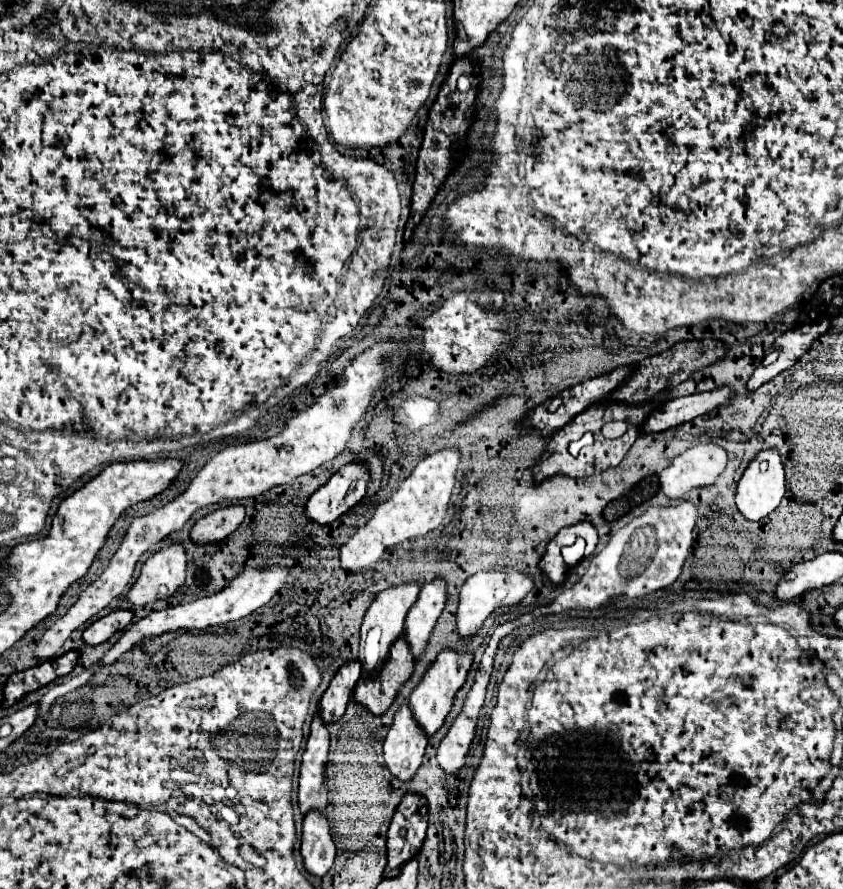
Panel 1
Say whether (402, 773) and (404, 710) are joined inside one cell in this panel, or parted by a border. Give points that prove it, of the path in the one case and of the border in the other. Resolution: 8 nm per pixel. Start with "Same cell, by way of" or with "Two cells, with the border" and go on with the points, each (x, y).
Same cell, by way of (410, 772), (413, 760)

